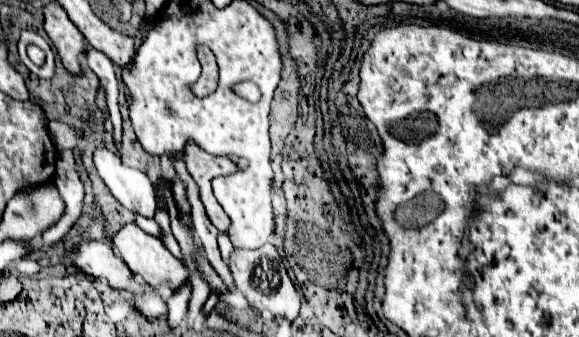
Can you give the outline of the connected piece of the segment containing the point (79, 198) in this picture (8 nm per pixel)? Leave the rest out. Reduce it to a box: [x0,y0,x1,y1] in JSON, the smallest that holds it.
[42,150,84,246]

